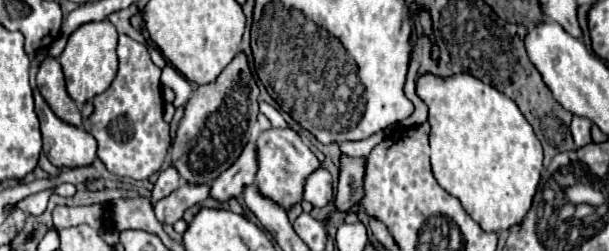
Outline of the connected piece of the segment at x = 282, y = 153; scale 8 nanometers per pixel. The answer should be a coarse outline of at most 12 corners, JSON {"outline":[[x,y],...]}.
{"outline":[[290,127],[256,139],[258,193],[302,201],[316,155]]}

